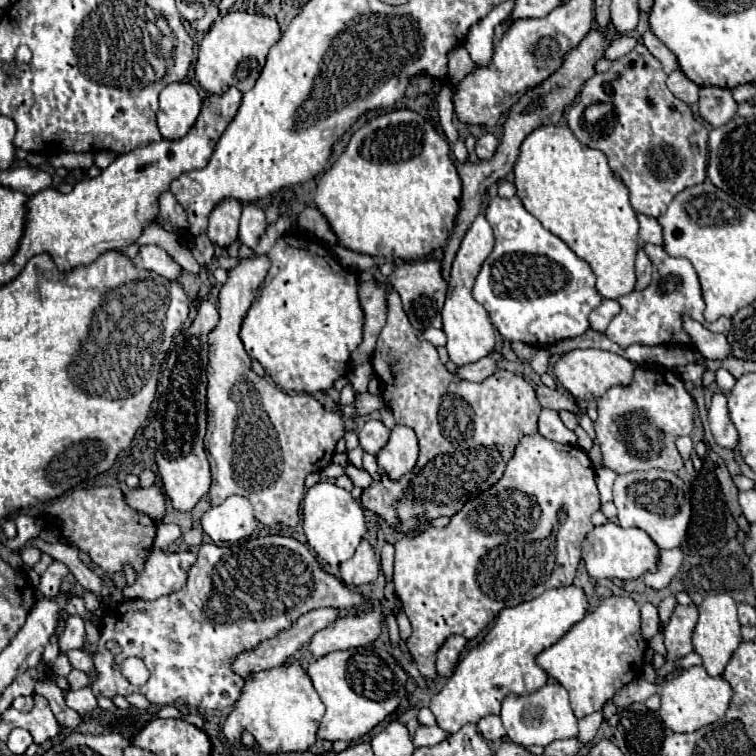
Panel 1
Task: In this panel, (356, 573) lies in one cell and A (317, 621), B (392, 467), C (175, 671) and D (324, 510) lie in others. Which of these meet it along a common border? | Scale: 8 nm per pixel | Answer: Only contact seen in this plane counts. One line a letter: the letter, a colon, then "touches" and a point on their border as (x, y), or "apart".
A: apart
B: apart
C: touches (347, 583)
D: touches (353, 553)

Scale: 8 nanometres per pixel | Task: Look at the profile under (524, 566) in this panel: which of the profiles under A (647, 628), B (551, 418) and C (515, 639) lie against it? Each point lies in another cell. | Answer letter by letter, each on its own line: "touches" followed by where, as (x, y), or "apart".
A: apart
B: touches (555, 441)
C: touches (535, 597)

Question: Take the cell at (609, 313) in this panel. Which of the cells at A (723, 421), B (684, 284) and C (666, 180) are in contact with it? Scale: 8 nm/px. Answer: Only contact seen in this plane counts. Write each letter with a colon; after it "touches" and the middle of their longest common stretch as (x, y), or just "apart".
A: apart
B: touches (615, 315)
C: apart

